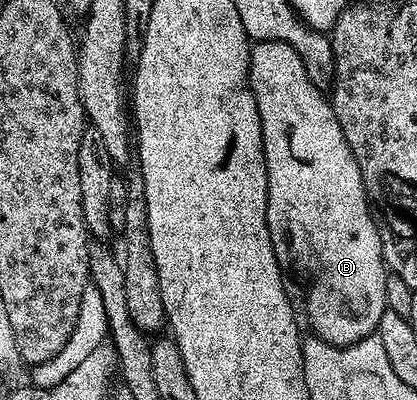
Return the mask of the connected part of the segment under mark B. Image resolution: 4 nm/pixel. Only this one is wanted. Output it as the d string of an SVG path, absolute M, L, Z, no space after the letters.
M255 41L250 47L250 90L254 93L256 107L260 111L260 127L262 128L262 146L266 160L266 174L268 175L268 207L266 208L266 222L268 235L272 239L274 254L283 270L295 273L306 284L306 317L310 320L313 336L324 339L333 345L351 345L365 337L375 336L378 332L380 315L384 315L387 308L385 299L385 281L388 274L386 260L382 258L380 235L374 222L374 215L370 208L370 200L366 197L364 183L360 175L360 167L352 155L352 147L348 147L348 139L344 139L344 131L340 131L340 123L334 114L334 107L330 98L323 90L308 79L300 55L287 42Z

